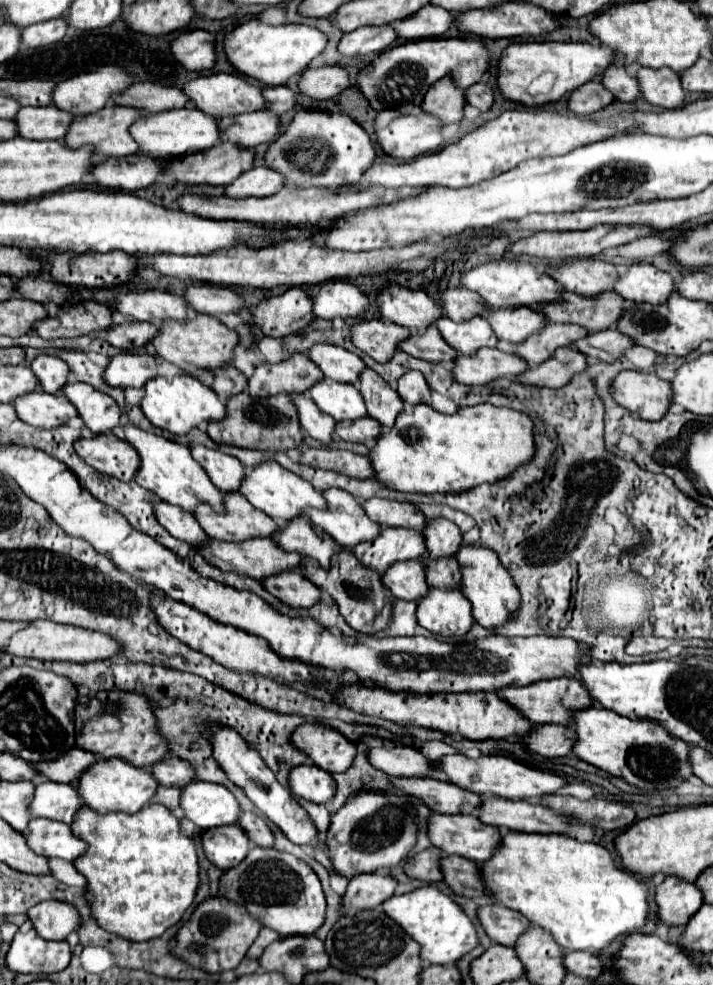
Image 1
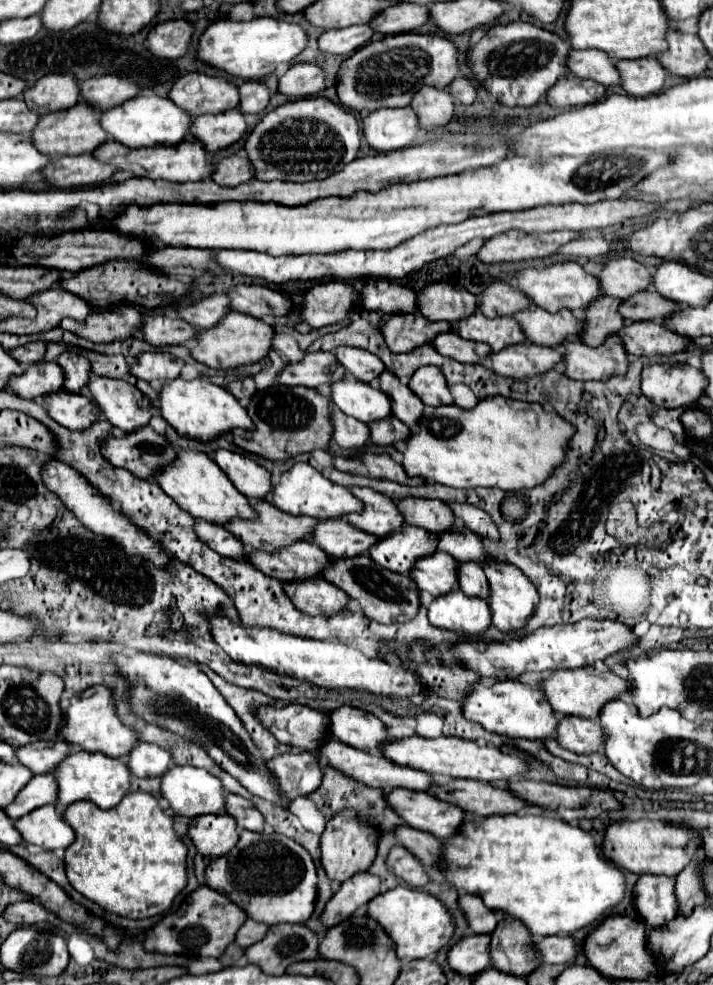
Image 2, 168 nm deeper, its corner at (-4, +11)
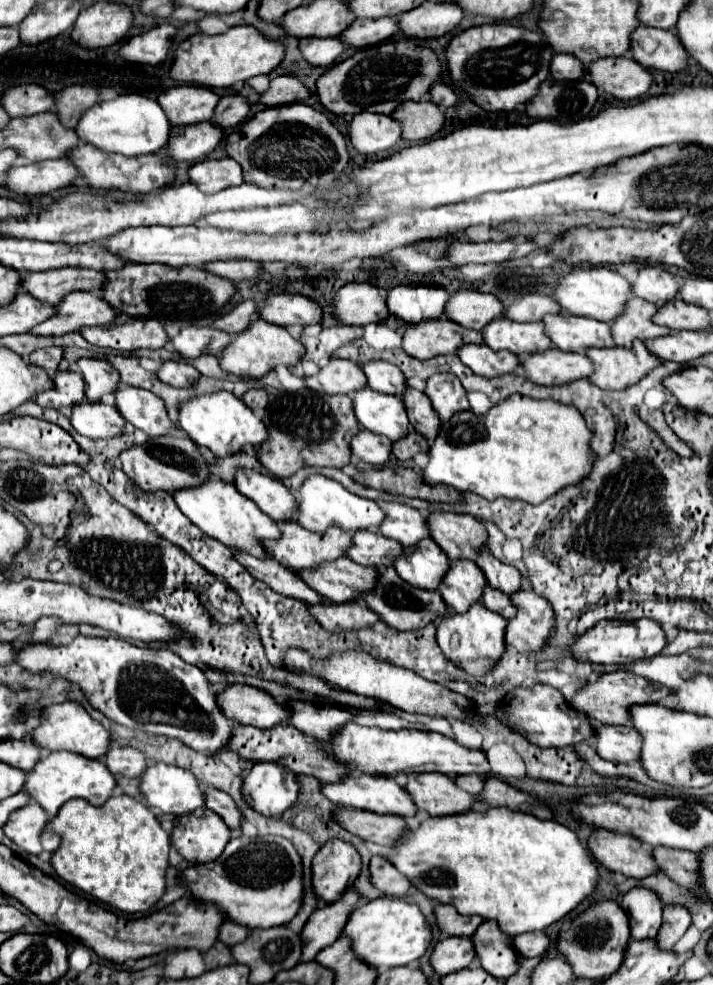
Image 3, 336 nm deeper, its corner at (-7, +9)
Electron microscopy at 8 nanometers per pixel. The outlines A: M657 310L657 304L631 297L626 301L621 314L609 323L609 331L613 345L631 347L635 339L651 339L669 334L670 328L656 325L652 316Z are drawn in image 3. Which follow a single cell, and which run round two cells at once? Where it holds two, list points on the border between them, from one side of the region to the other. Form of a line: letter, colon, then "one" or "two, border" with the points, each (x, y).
A: one

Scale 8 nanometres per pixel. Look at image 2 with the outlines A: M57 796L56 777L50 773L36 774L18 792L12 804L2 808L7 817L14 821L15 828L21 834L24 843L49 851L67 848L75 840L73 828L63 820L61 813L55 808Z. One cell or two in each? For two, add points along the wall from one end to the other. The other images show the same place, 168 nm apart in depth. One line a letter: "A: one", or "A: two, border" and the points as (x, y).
A: two, border (54, 805), (52, 803), (43, 804), (13, 820)

